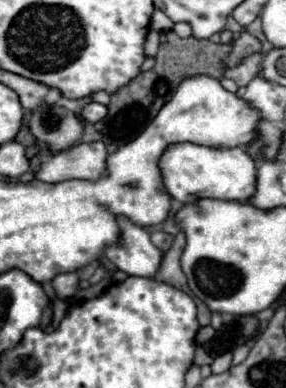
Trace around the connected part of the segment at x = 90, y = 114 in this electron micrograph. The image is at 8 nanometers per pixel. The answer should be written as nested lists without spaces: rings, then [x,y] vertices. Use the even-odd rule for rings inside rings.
[[[89,102],[83,110],[81,110],[81,120],[83,122],[89,122],[89,124],[95,124],[99,120],[103,120],[107,116],[107,106],[103,104],[97,104],[97,102]]]

